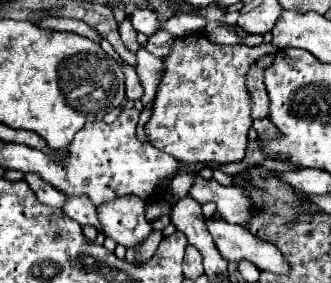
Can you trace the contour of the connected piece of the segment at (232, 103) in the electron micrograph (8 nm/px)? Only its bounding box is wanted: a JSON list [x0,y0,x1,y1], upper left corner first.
[144,32,276,164]

